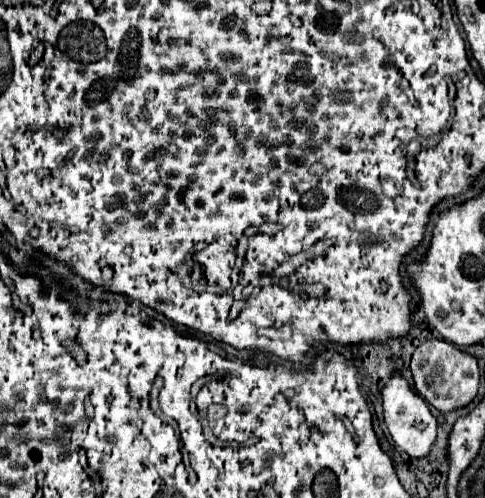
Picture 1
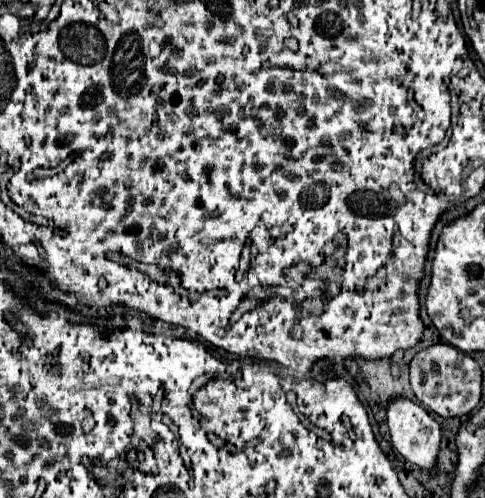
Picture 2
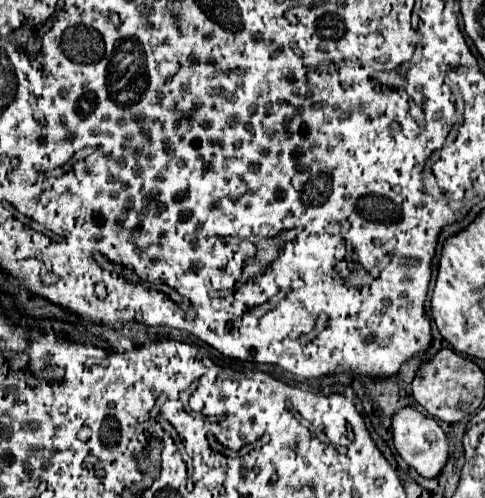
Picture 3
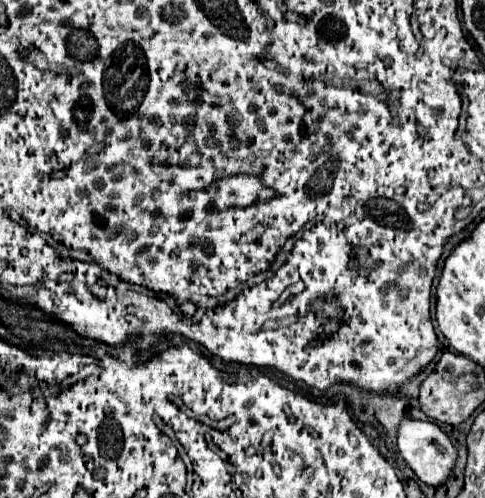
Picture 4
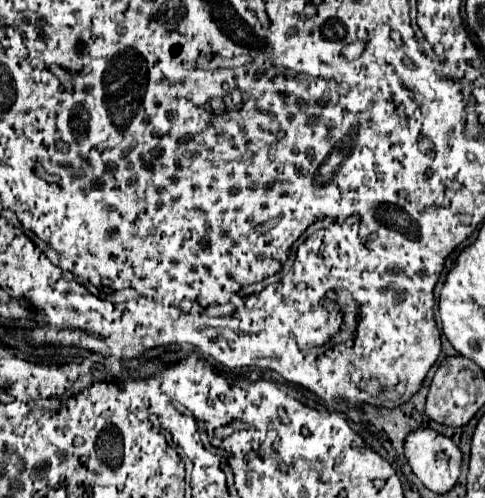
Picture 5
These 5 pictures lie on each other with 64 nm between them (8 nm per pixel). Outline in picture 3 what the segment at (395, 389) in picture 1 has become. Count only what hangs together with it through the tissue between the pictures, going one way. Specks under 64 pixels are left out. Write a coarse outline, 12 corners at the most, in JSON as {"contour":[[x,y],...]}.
{"contour":[[414,406],[392,418],[398,454],[438,478],[450,448],[434,418]]}

